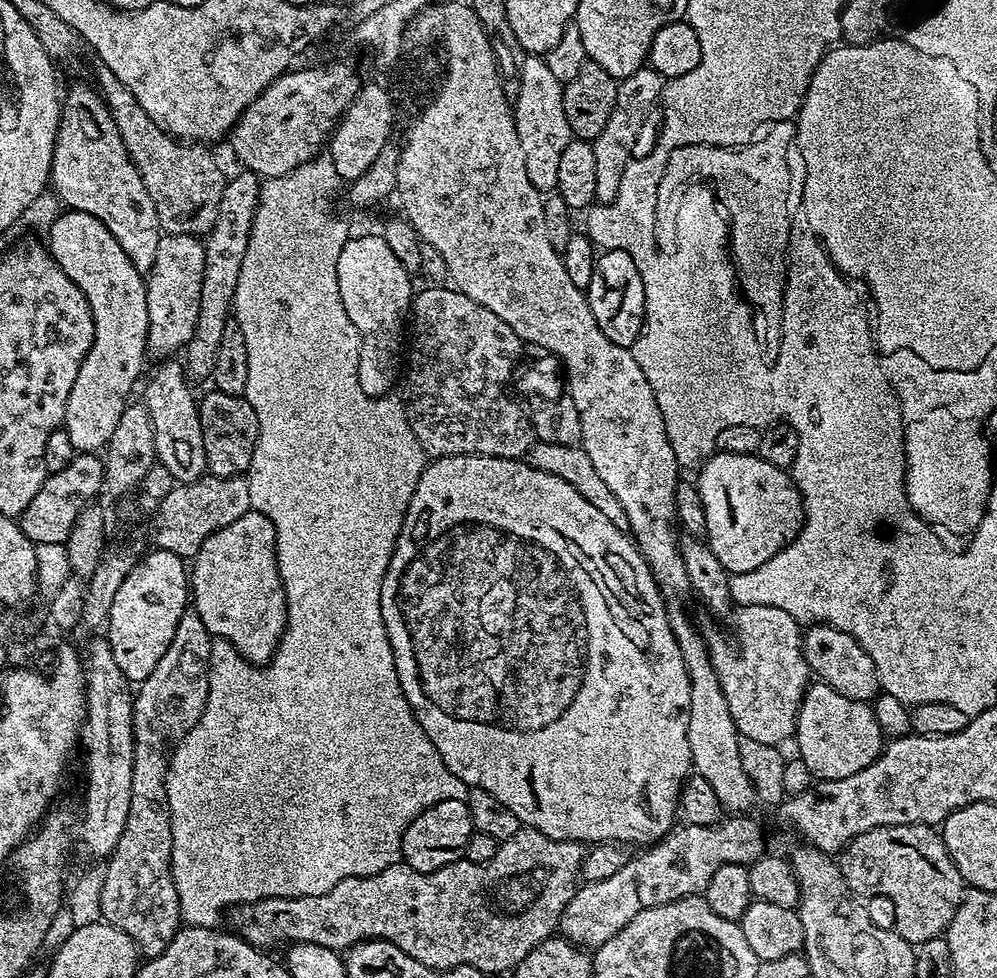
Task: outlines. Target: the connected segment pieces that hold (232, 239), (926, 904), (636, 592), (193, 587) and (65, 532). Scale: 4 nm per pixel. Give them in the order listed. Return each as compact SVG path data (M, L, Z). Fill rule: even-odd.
M240 170L233 180L231 177L222 190L222 202L218 202L218 218L214 218L214 226L203 237L204 269L202 298L198 298L198 324L194 326L194 336L182 350L182 363L189 377L197 376L207 381L214 370L222 330L226 330L226 322L232 316L234 290L238 290L238 270L242 270L254 214L260 205L261 183L261 177L247 170Z
M927 824L886 826L875 828L866 834L858 834L858 838L854 838L844 847L844 851L839 853L838 863L848 889L857 897L885 896L892 903L892 916L896 919L894 930L907 944L913 946L930 938L944 936L958 906L964 901L966 885L962 874L958 874L958 866L954 866L946 850L943 835Z
M437 456L437 457L435 457L435 459L433 459L433 460L432 460L432 461L431 461L431 462L428 462L428 463L425 463L425 466L424 466L424 469L423 469L423 470L422 470L422 474L421 474L421 475L420 475L420 477L419 477L419 478L418 478L418 486L417 486L417 487L416 487L416 489L415 489L415 490L414 490L414 498L410 498L410 502L409 502L409 503L408 503L408 509L407 509L407 510L406 510L406 514L405 514L405 515L404 515L404 521L403 521L403 522L402 522L402 530L401 530L401 531L400 531L400 533L399 533L399 534L398 534L398 538L397 538L397 539L396 539L396 545L395 545L395 546L394 546L394 554L393 554L393 555L392 555L392 557L391 557L391 558L390 558L390 566L386 566L386 574L385 574L385 575L384 575L384 577L383 577L383 578L382 578L382 590L381 590L381 591L380 591L380 609L381 609L381 610L382 610L382 622L383 622L383 623L384 623L384 626L385 626L385 628L386 628L386 638L387 638L387 639L388 639L388 642L389 642L389 646L390 646L390 650L391 650L391 651L392 651L392 654L393 654L393 662L394 662L394 666L395 666L395 667L396 667L396 674L397 674L397 676L398 676L398 682L399 682L399 683L400 683L400 685L401 685L401 686L402 686L402 694L403 694L403 695L404 695L404 697L405 697L405 698L406 698L406 702L407 702L407 703L408 703L408 705L409 705L409 706L410 706L410 710L411 710L411 711L412 711L412 713L413 713L413 714L414 714L414 718L415 718L415 719L416 719L416 721L417 721L417 722L418 722L418 726L422 726L422 730L426 730L426 738L430 738L430 742L434 742L434 750L438 750L438 754L442 754L442 762L446 762L446 766L447 766L447 767L448 767L448 769L449 769L449 770L450 770L450 774L454 774L454 775L455 775L455 776L457 776L457 777L458 777L458 778L462 778L462 782L463 782L463 783L464 783L464 784L466 784L466 785L469 785L469 786L471 786L471 787L474 787L474 788L481 788L481 789L482 789L482 790L486 790L486 791L487 791L487 792L489 792L489 793L490 793L490 794L494 794L494 798L498 798L498 802L502 802L502 806L510 806L510 810L514 810L514 814L515 814L515 815L516 815L516 817L518 817L518 818L519 818L519 819L520 819L520 822L521 822L521 825L523 825L523 827L525 827L525 828L533 828L533 829L534 829L534 830L538 830L538 831L539 831L539 832L541 832L541 833L542 833L542 834L546 834L546 835L547 835L547 836L549 836L549 837L550 837L550 838L554 838L554 839L555 839L555 840L574 840L574 841L576 841L576 843L577 843L577 844L583 844L583 845L585 845L585 846L591 846L591 845L594 845L594 844L606 844L606 843L609 843L609 842L619 842L619 843L621 843L621 844L623 844L623 845L625 845L625 846L633 846L633 845L632 845L632 844L644 844L644 845L640 845L640 846L652 846L652 845L655 845L655 844L656 844L656 843L657 843L657 842L659 842L659 841L661 841L661 840L663 840L663 839L664 839L664 837L665 837L665 836L667 836L667 835L668 835L668 833L669 833L669 832L671 832L671 831L672 831L672 829L673 829L673 827L674 827L674 825L675 825L675 824L676 824L676 823L677 823L677 820L678 820L678 809L679 809L679 806L680 806L680 787L681 787L681 786L682 786L682 785L684 785L684 781L685 781L685 780L687 780L687 779L688 779L688 777L689 777L689 775L690 775L690 773L691 773L691 772L692 772L692 771L693 771L693 766L692 766L692 751L691 751L691 750L690 750L690 742L689 742L689 741L688 741L688 723L689 723L689 722L690 722L690 678L689 678L689 677L688 677L688 671L687 671L687 670L686 670L686 662L685 662L685 661L684 661L684 659L683 659L683 658L682 658L682 650L678 650L678 642L677 642L677 641L676 641L676 639L675 639L675 638L674 638L674 634L673 634L673 633L672 633L672 631L671 631L671 630L670 630L670 622L669 622L669 621L668 621L668 609L667 609L667 607L666 607L666 605L665 605L665 602L664 602L664 600L663 600L663 599L662 599L662 597L661 597L661 596L660 596L660 588L659 588L659 586L657 586L657 584L656 584L656 583L655 583L655 582L654 582L654 578L653 578L653 577L652 577L652 572L651 572L651 571L650 571L650 570L649 570L649 569L648 569L648 564L647 564L647 562L646 562L646 561L644 561L644 557L643 557L643 556L641 556L641 555L640 555L640 549L639 549L639 548L637 548L637 547L636 547L636 545L635 545L635 543L634 543L634 541L633 541L633 539L632 539L632 537L631 537L631 535L629 535L629 533L628 533L628 532L627 532L627 531L625 531L625 529L622 529L622 528L619 528L619 527L618 527L618 526L614 526L614 522L610 522L610 518L606 518L606 514L602 514L602 510L597 510L597 508L595 508L595 506L590 506L590 502L586 502L586 498L582 498L582 494L578 494L578 490L574 490L574 486L570 486L570 482L562 482L562 478L554 478L554 474L546 474L546 473L545 473L545 472L543 472L543 471L542 471L542 470L534 470L534 469L533 469L533 468L531 468L531 466L530 466L530 465L529 465L529 464L528 464L528 463L527 463L527 462L525 462L525 461L524 461L524 460L523 460L523 459L519 459L519 460L507 460L507 459L506 459L506 458L502 458L502 457L501 457L501 456Z
M261 512L242 514L202 542L190 560L190 604L209 636L230 642L243 660L262 666L271 659L287 620L287 608L276 569L276 536Z
M77 454L70 462L70 466L66 466L66 470L58 470L49 474L42 482L42 486L38 490L38 494L34 494L30 506L26 506L26 510L18 518L18 523L22 534L26 538L30 538L30 542L34 545L40 543L60 543L67 545L70 538L70 530L74 526L74 522L80 516L81 510L85 506L91 505L96 495L101 495L104 487L104 462L99 455L96 454Z

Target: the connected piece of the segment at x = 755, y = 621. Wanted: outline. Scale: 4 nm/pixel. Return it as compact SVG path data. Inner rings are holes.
M778 606L737 607L735 614L736 644L726 633L716 628L705 627L702 632L704 641L708 643L708 657L714 666L714 674L718 674L722 694L726 694L726 706L730 706L730 718L734 718L736 731L743 739L783 745L783 740L791 741L795 737L796 719L810 683L808 663L804 657L802 626L790 618L786 610L778 610Z

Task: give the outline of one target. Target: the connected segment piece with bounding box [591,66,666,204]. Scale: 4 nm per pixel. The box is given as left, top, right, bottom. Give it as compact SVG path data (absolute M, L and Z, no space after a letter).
M651 66L640 68L634 74L630 74L625 80L619 81L618 98L614 102L614 114L603 128L602 134L598 134L596 140L591 141L594 150L594 190L596 191L596 204L612 204L614 198L618 198L618 182L622 182L622 170L626 170L629 160L633 159L637 151L636 139L640 136L640 130L644 121L652 112L652 107L657 107L661 99L666 81Z

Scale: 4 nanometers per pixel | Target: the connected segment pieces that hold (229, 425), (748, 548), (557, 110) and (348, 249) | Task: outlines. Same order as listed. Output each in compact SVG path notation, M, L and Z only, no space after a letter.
M208 390L204 397L199 397L198 407L208 472L222 478L244 476L254 458L254 446L258 442L258 414L254 414L254 406L250 406L245 395L235 396Z
M713 451L699 465L700 477L694 480L706 510L706 543L728 573L758 570L762 562L770 562L789 542L795 540L804 527L804 497L796 488L791 475L778 466L770 466L759 454L730 454Z
M540 54L525 55L519 61L519 72L520 85L516 88L516 96L514 92L514 115L518 142L522 142L522 154L526 154L526 175L541 194L552 194L556 192L562 150L566 150L574 138L570 122L566 122L566 110L562 110L564 85L554 78L550 66L546 66L544 56Z
M353 235L346 242L346 246L342 246L342 254L338 254L338 294L342 306L346 310L346 314L350 314L350 322L354 322L354 330L358 330L360 335L360 353L358 354L358 362L356 363L356 377L358 378L358 386L362 386L362 390L367 396L386 396L393 391L392 387L397 387L398 373L402 368L402 340L400 344L400 335L406 332L406 317L409 315L412 307L412 298L414 295L414 287L412 288L413 277L402 266L402 262L398 262L396 255L390 251L390 246L386 246L383 235L376 236L356 236Z

